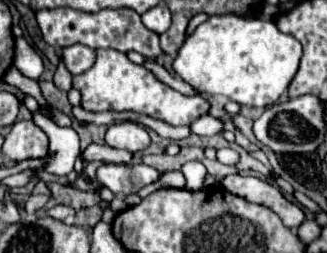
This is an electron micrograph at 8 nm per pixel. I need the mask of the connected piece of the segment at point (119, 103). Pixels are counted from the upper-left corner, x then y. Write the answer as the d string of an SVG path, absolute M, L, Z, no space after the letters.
M96 49L96 63L74 77L74 87L82 93L82 107L88 111L136 111L160 119L172 127L190 125L210 111L210 103L196 95L186 97L172 87L160 83L144 65L134 65L124 53L114 49Z

